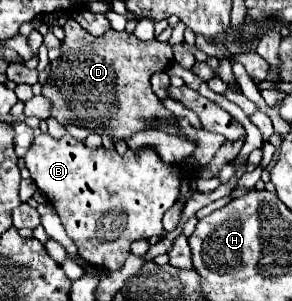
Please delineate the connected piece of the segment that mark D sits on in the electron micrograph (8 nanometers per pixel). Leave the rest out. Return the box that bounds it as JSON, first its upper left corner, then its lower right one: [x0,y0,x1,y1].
[41,20,173,140]

